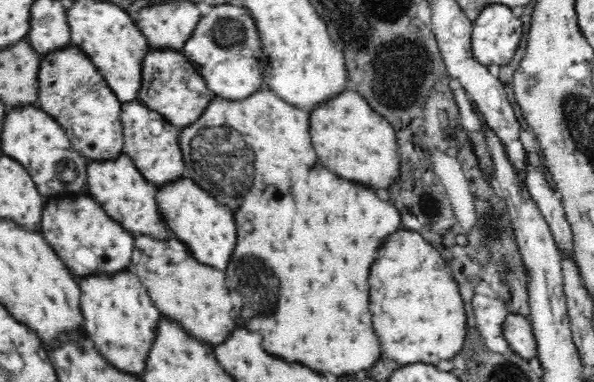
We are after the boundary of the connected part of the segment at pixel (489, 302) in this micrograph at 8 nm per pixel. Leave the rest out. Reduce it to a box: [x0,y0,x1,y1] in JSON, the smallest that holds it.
[471,294,512,355]

